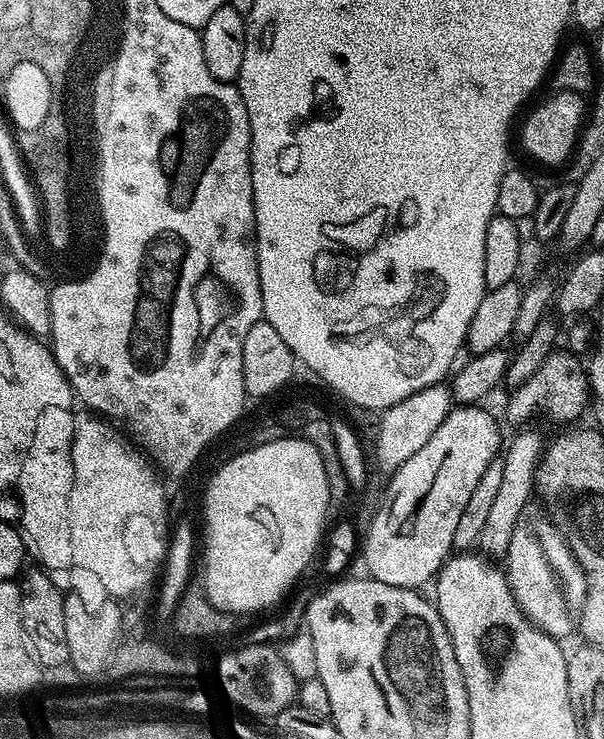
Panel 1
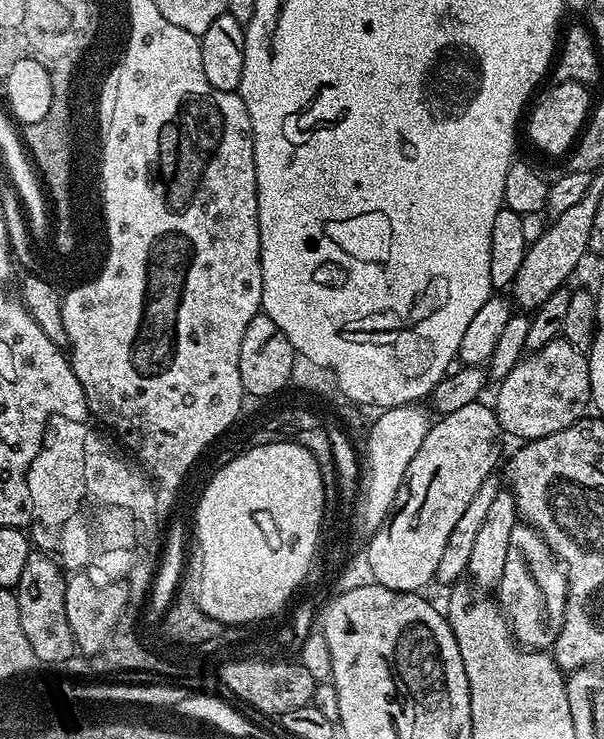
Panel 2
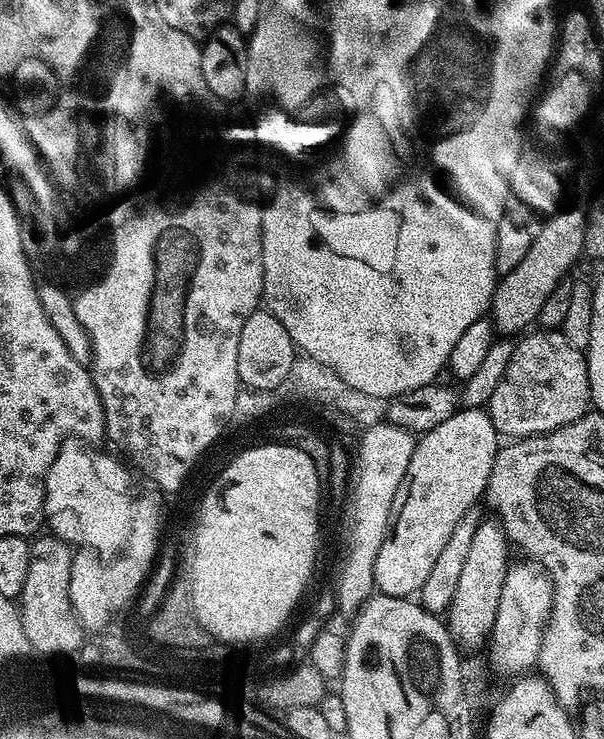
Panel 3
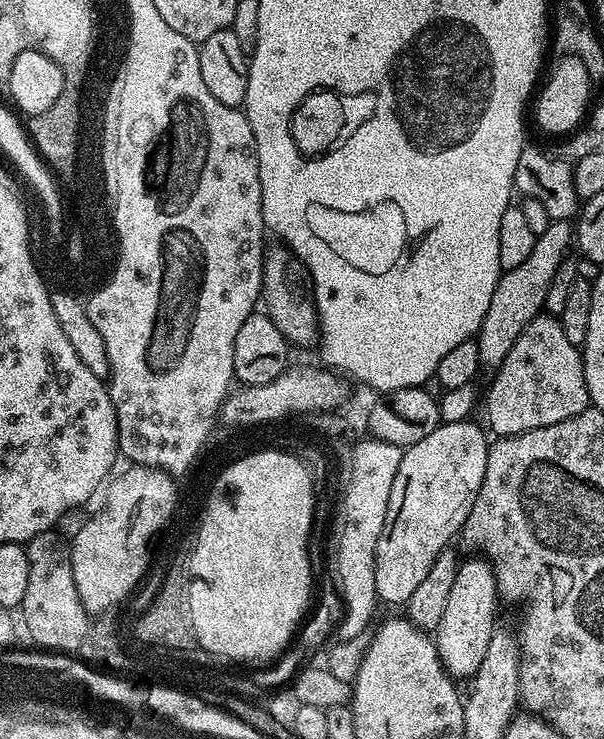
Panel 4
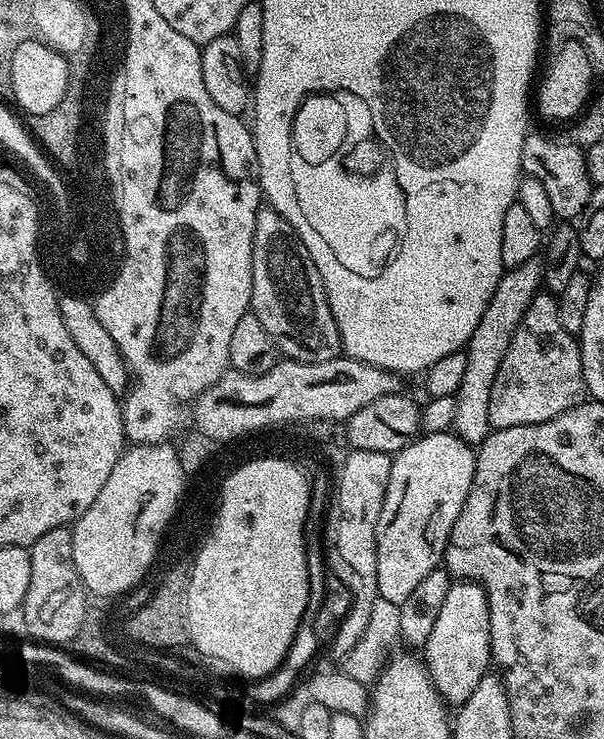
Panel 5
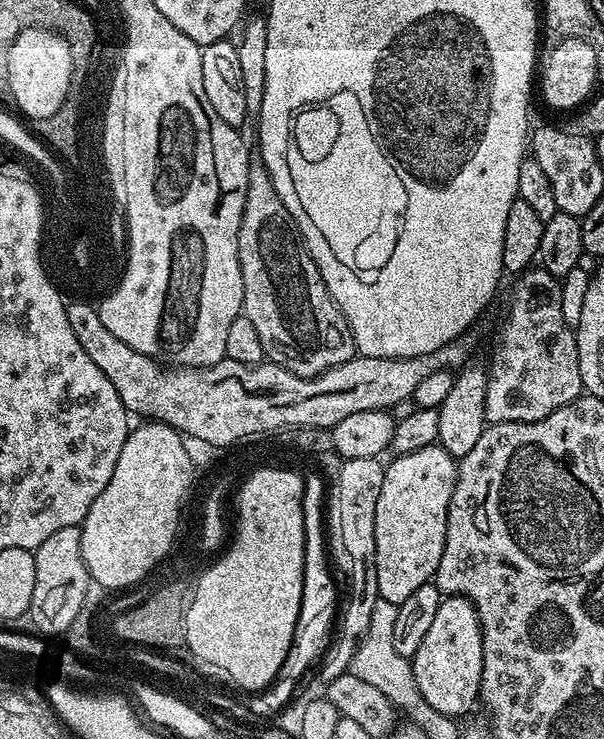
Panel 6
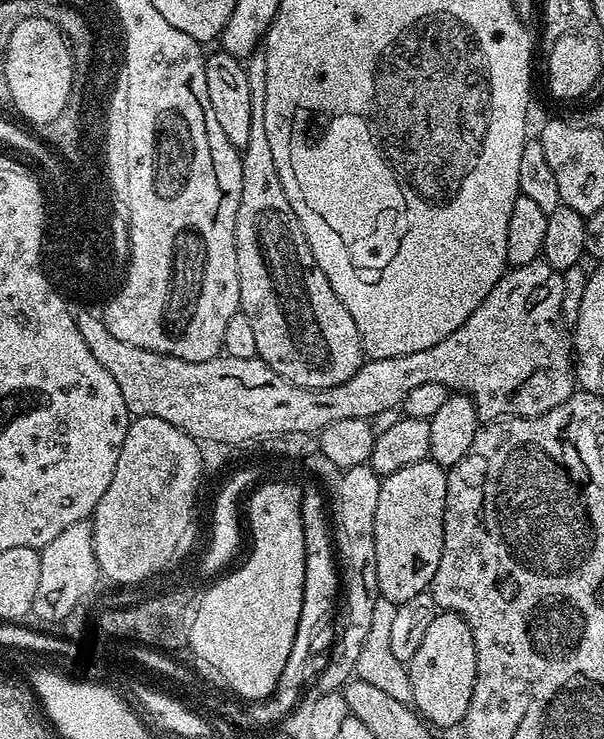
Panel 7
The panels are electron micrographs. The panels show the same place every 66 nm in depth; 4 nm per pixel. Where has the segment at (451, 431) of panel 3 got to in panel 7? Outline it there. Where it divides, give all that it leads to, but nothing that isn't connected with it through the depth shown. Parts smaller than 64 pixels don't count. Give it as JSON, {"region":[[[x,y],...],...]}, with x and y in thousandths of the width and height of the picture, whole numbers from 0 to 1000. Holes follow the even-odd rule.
{"region":[[[714,620],[666,631],[666,636],[652,636],[631,648],[626,690],[619,690],[619,755],[626,777],[623,798],[634,811],[659,819],[685,809],[685,804],[710,800],[719,771],[725,771],[725,760],[732,755],[740,651],[740,637]]]}

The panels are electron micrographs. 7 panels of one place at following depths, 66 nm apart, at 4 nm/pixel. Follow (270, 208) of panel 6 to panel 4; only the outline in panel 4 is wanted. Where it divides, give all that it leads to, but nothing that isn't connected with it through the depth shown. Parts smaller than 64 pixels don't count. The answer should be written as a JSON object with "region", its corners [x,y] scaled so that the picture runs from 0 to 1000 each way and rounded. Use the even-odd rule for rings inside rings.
{"region":[[[462,333],[445,334],[437,344],[437,364],[430,383],[435,421],[467,447],[478,467],[510,471],[522,467],[530,457],[530,426],[523,418],[523,402],[517,399],[517,387],[510,364],[503,353],[487,345],[482,336]]]}

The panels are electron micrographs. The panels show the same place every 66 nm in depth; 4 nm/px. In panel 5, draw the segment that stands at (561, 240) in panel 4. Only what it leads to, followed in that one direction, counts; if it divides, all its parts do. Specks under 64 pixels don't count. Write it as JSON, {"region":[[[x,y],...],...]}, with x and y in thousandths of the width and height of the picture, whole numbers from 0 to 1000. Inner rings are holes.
{"region":[[[899,350],[864,355],[864,360],[839,364],[805,414],[805,425],[798,425],[798,436],[785,441],[785,452],[772,467],[772,506],[765,506],[765,522],[753,535],[755,553],[747,578],[747,583],[775,601],[793,604],[816,583],[811,571],[811,528],[818,522],[818,512],[825,512],[825,495],[831,495],[831,484],[838,474],[844,474],[844,463],[861,445],[864,430],[887,396],[896,394],[899,383]]]}

